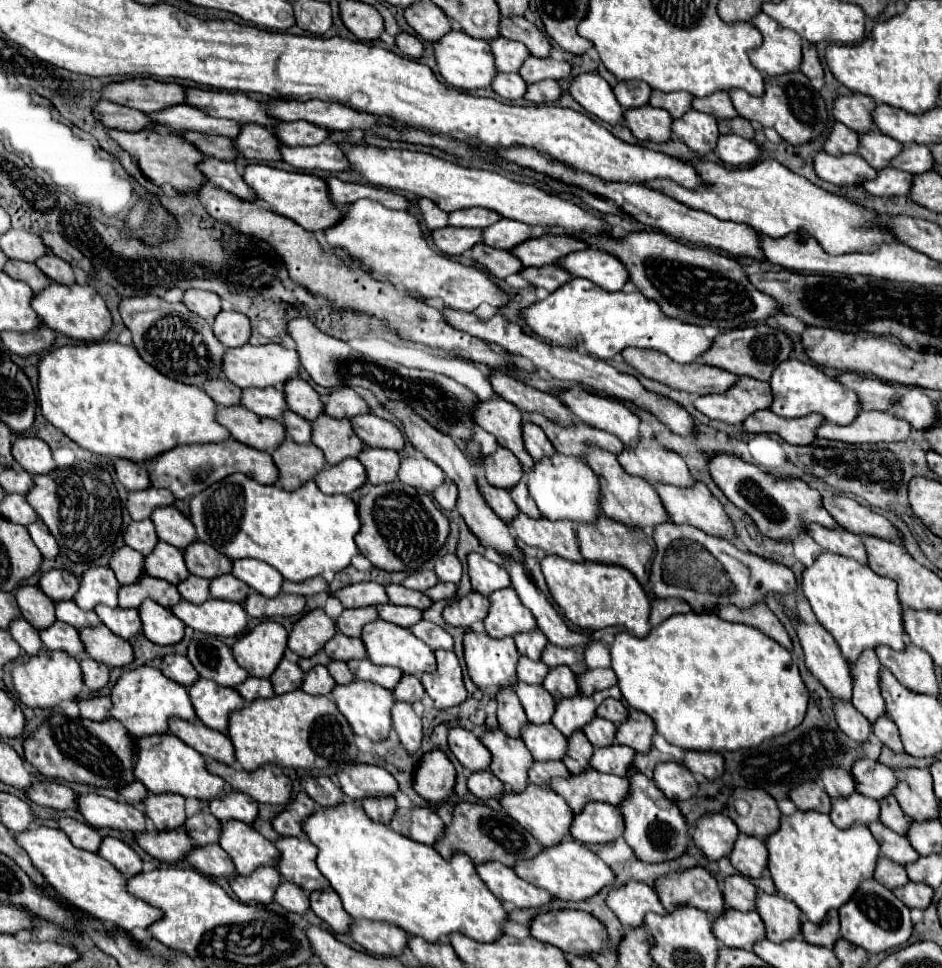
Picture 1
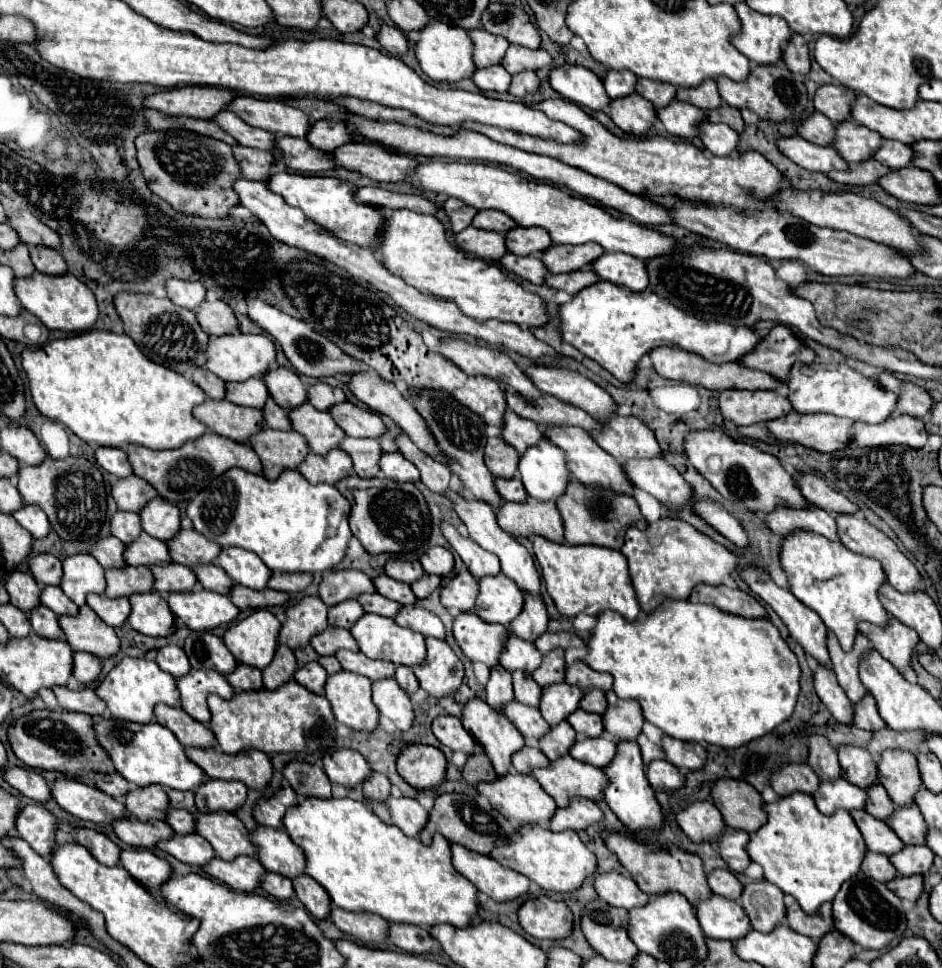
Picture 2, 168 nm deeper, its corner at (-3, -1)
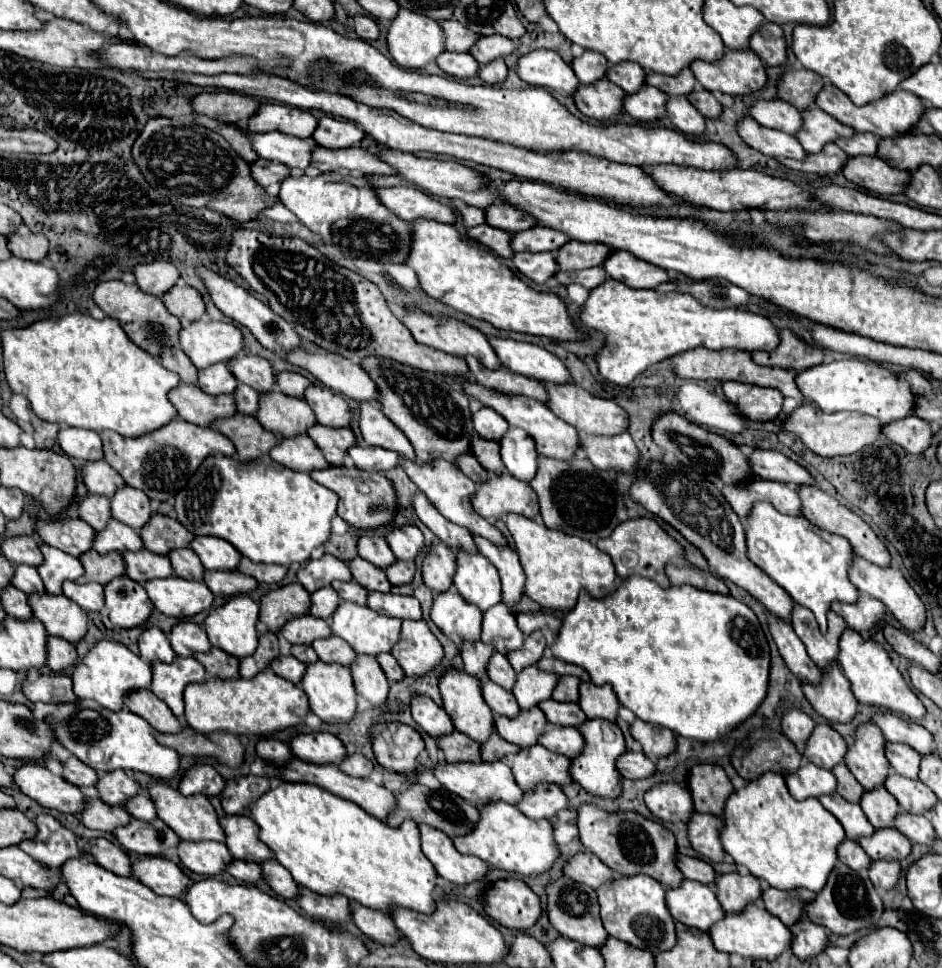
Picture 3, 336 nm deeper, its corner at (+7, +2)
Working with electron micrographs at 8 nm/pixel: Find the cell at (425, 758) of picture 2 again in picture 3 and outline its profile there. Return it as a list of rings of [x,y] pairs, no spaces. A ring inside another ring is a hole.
[[[378,722],[370,728],[374,756],[380,766],[392,772],[418,772],[418,754],[424,750],[420,732],[400,722]]]

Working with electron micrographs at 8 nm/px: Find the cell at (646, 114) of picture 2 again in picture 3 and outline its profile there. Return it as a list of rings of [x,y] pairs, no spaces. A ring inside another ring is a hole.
[[[608,78],[596,80],[594,84],[580,84],[574,92],[576,108],[590,118],[608,120],[622,112],[622,98],[626,92],[614,86]]]

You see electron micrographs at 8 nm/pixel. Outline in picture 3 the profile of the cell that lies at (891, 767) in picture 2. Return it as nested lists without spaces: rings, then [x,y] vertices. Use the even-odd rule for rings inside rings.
[[[862,722],[852,736],[852,744],[848,744],[844,762],[864,790],[882,784],[882,778],[890,772],[890,762],[886,762],[882,750],[884,744],[882,732],[872,722]]]

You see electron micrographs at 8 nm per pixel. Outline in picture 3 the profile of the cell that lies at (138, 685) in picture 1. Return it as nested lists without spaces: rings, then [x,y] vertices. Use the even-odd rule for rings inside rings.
[[[100,640],[74,666],[72,682],[74,682],[74,694],[78,698],[96,700],[98,704],[102,704],[108,710],[122,710],[124,696],[134,692],[134,690],[148,688],[150,686],[150,676],[152,676],[150,664],[144,662],[134,652],[130,652],[124,644],[110,642],[110,640]]]

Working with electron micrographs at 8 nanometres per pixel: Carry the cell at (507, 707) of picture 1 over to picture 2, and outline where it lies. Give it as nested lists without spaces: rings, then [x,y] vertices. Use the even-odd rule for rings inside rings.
[[[496,667],[490,671],[490,681],[486,683],[486,703],[502,713],[504,707],[514,701],[514,691],[512,691],[512,679],[510,673],[504,667]]]

